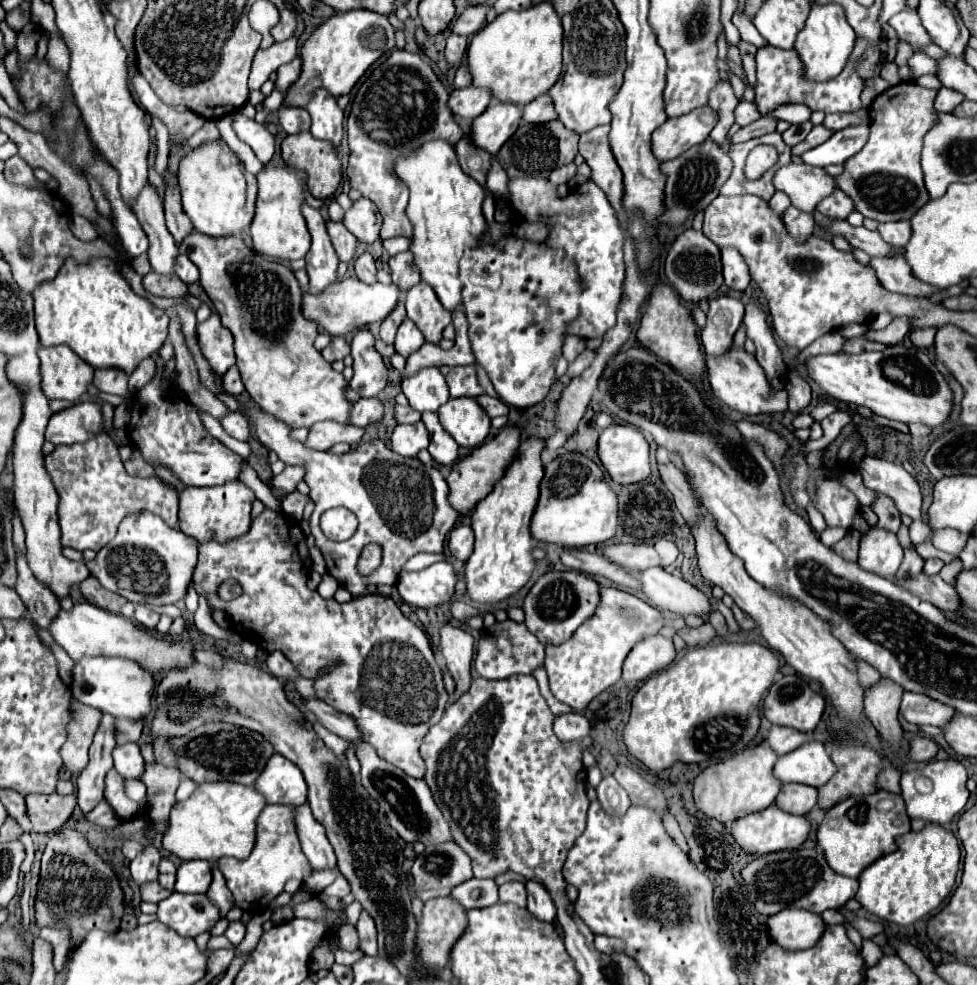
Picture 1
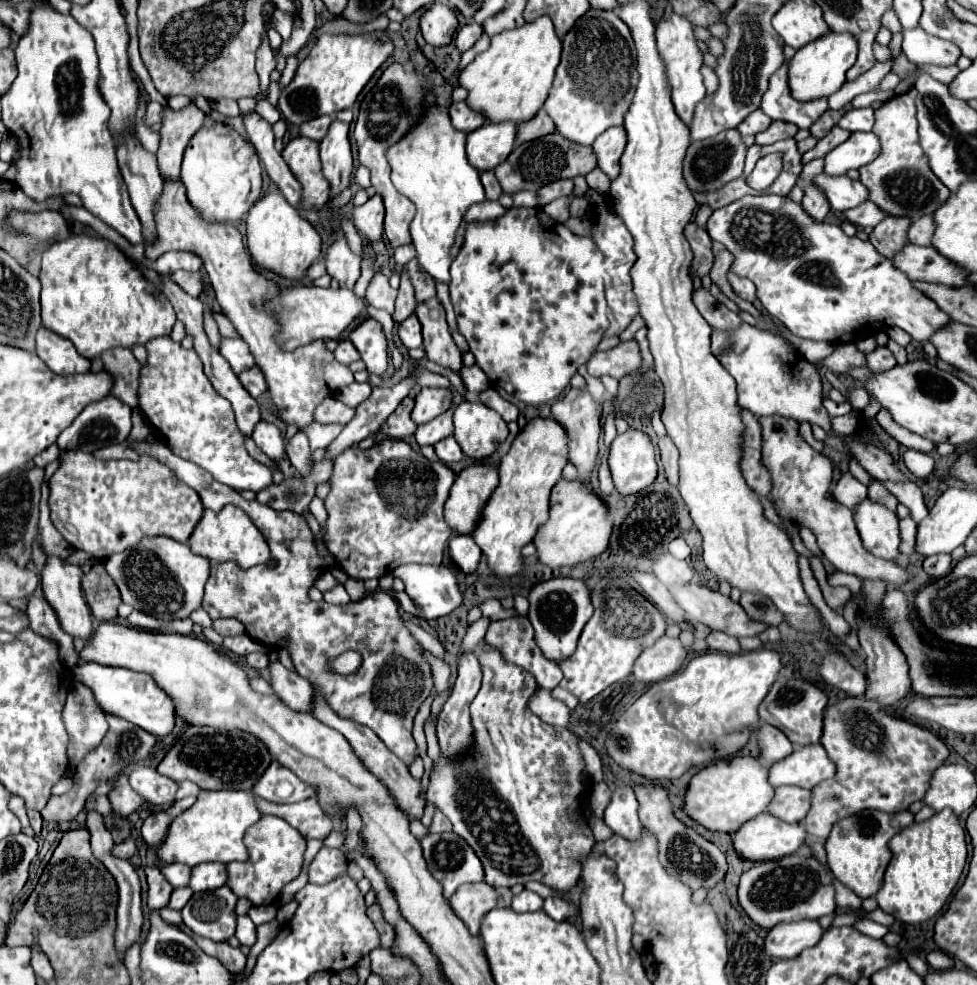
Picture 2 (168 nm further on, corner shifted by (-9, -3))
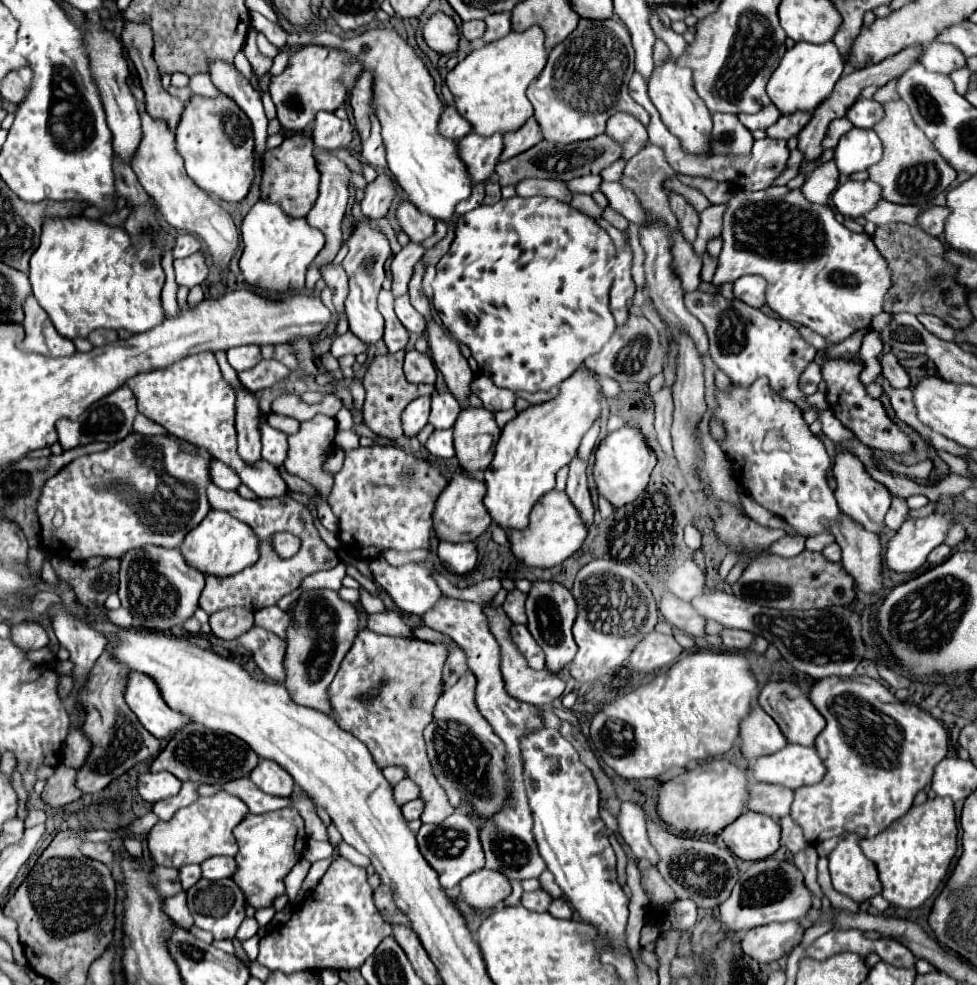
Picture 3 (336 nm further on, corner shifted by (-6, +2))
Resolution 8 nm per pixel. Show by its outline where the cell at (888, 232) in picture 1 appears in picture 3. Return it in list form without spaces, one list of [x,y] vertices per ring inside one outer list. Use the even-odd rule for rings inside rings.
[[[931,206],[919,216],[919,226],[931,236],[941,236],[947,216],[949,216],[947,206]]]

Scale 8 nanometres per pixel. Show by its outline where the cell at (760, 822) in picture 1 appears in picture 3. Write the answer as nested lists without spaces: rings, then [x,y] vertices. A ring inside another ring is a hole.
[[[757,812],[741,814],[721,832],[725,846],[741,860],[763,860],[777,852],[781,826],[771,816]]]

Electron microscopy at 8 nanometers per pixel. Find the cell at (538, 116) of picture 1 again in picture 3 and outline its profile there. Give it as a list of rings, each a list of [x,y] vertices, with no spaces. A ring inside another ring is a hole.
[[[529,118],[519,130],[503,134],[503,154],[501,154],[501,162],[509,160],[529,148],[533,148],[537,142],[541,142],[541,128],[537,124],[535,118]]]

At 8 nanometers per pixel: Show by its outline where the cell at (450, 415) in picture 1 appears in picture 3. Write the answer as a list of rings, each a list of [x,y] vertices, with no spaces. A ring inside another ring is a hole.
[[[467,408],[459,414],[453,432],[459,466],[469,478],[473,478],[493,460],[495,442],[499,440],[501,428],[497,426],[493,412],[485,408]]]

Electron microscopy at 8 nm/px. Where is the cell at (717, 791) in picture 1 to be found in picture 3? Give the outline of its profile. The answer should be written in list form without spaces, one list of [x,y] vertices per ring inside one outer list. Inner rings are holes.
[[[713,760],[663,782],[657,790],[657,816],[687,836],[719,834],[745,812],[747,772],[727,760]]]

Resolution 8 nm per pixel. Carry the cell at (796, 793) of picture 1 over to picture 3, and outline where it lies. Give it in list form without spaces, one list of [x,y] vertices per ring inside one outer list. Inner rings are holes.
[[[751,782],[749,784],[749,802],[747,810],[759,812],[771,818],[781,818],[789,814],[793,802],[793,790],[779,786],[779,784],[761,784]]]

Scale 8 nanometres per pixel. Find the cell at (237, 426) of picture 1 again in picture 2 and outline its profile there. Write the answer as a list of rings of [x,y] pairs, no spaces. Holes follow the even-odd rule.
[[[260,421],[256,427],[254,427],[254,433],[252,433],[252,439],[256,441],[256,445],[274,461],[282,459],[284,455],[284,443],[282,443],[282,433],[276,425],[272,423],[266,423],[266,421]]]

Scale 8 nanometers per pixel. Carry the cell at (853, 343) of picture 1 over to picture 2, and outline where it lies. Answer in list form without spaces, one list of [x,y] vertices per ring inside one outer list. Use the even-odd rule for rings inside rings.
[[[876,347],[874,351],[866,353],[866,367],[870,371],[886,371],[894,365],[896,365],[896,359],[886,347]]]

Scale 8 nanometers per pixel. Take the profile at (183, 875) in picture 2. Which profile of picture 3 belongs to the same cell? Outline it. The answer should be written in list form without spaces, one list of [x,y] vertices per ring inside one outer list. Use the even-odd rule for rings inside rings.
[[[183,866],[179,870],[179,880],[181,880],[185,890],[189,890],[199,878],[201,878],[201,868],[199,866]]]

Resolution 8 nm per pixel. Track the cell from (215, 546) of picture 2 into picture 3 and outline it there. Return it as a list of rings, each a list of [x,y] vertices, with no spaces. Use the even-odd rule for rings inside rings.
[[[211,510],[205,520],[201,522],[201,526],[193,528],[185,540],[179,546],[185,562],[189,562],[189,566],[193,566],[195,570],[201,570],[201,574],[205,576],[233,576],[237,572],[241,572],[243,568],[251,566],[257,562],[259,554],[257,554],[257,538],[253,534],[253,530],[249,530],[249,526],[245,522],[239,522],[237,518],[233,518],[227,512],[221,510]]]

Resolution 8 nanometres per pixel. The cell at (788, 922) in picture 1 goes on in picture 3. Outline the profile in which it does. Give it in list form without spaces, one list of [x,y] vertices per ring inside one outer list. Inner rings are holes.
[[[783,922],[783,924],[765,924],[745,932],[741,940],[741,948],[745,954],[761,964],[775,962],[787,954],[801,942],[803,928],[799,922]]]

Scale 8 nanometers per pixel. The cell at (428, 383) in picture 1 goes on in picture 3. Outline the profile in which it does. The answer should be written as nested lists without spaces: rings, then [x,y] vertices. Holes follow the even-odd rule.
[[[423,396],[413,400],[401,416],[401,424],[403,424],[403,434],[407,438],[415,438],[421,428],[427,424],[427,416],[429,416],[429,404],[431,404],[431,396]]]

